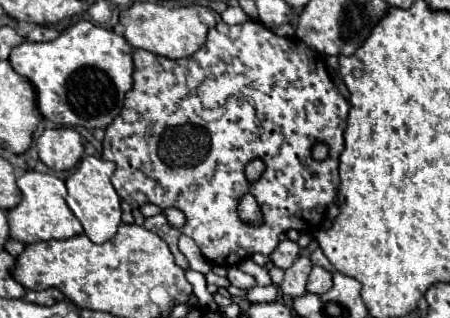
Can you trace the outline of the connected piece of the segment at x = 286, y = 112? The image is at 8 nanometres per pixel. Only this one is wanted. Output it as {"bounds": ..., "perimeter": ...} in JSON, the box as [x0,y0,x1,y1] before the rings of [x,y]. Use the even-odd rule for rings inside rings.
{"bounds":[103,20,349,266],"perimeter":[[[247,20],[247,24],[235,24],[235,26],[229,26],[225,22],[219,22],[217,26],[209,28],[209,34],[207,34],[207,42],[193,54],[193,56],[187,56],[187,58],[181,58],[181,60],[169,60],[169,58],[163,58],[163,56],[155,56],[147,50],[135,50],[133,52],[133,88],[127,92],[125,96],[125,104],[123,104],[123,110],[119,112],[119,116],[105,128],[105,138],[103,138],[103,158],[105,160],[113,160],[115,162],[115,172],[113,172],[113,188],[117,190],[117,194],[121,196],[121,200],[129,202],[131,206],[141,206],[141,204],[155,204],[159,206],[161,210],[167,210],[167,208],[179,208],[183,214],[185,214],[185,226],[181,228],[173,228],[173,226],[145,226],[149,228],[151,232],[155,232],[159,238],[163,238],[167,242],[167,246],[171,248],[173,256],[175,256],[175,262],[177,266],[183,266],[183,254],[179,252],[177,248],[177,238],[181,234],[187,234],[191,236],[201,254],[211,260],[213,264],[219,264],[219,266],[237,266],[239,262],[247,260],[251,254],[271,254],[281,236],[287,232],[287,230],[297,230],[297,232],[305,232],[305,234],[315,234],[319,228],[321,228],[321,222],[325,218],[325,212],[329,208],[329,204],[337,204],[337,188],[339,188],[339,154],[343,152],[345,144],[343,144],[343,130],[347,126],[347,114],[349,114],[349,102],[339,94],[339,90],[335,88],[333,80],[329,78],[327,74],[327,66],[323,62],[323,58],[307,48],[299,38],[283,38],[283,36],[277,36],[275,32],[271,32],[269,28],[265,28],[261,22],[257,20]],[[189,76],[203,76],[203,84],[197,84],[197,86],[189,86],[187,84],[187,78]],[[317,142],[323,142],[327,148],[329,148],[329,154],[325,160],[315,160],[311,156],[311,150]],[[255,158],[261,158],[265,162],[265,172],[261,174],[261,178],[257,182],[249,182],[247,176],[245,176],[245,166],[255,160]],[[243,194],[253,194],[259,208],[261,208],[261,216],[263,216],[263,226],[245,226],[245,222],[239,218],[237,214],[237,204],[241,200]]]}

